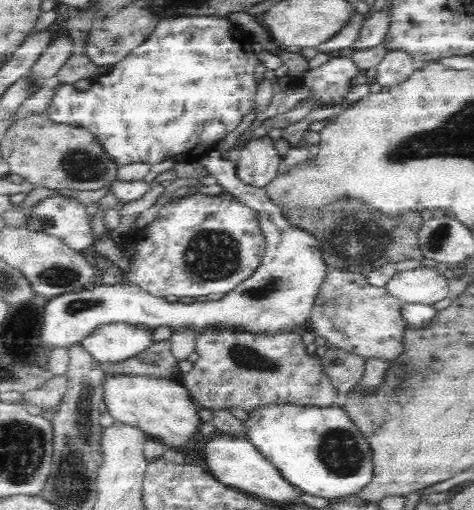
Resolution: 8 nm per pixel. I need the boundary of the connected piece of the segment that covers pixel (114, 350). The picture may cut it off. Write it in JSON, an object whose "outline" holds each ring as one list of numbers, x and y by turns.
{"outline":[[113,323,98,326,77,345,96,362,121,362,151,344,152,329]]}

